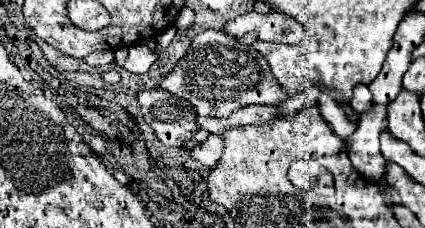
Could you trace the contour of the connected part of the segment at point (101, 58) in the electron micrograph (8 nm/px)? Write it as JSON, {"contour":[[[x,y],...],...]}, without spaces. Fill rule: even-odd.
{"contour":[[[93,52],[91,56],[85,56],[85,62],[89,66],[107,66],[113,62],[113,52]]]}

